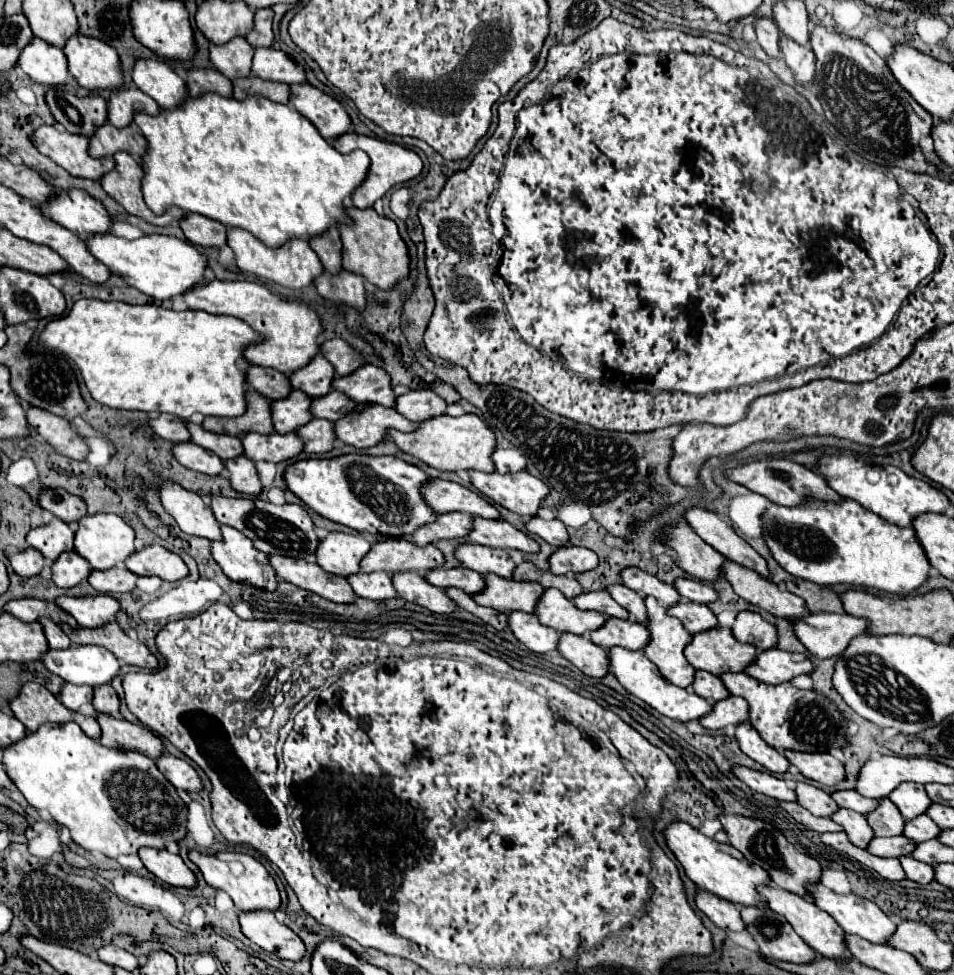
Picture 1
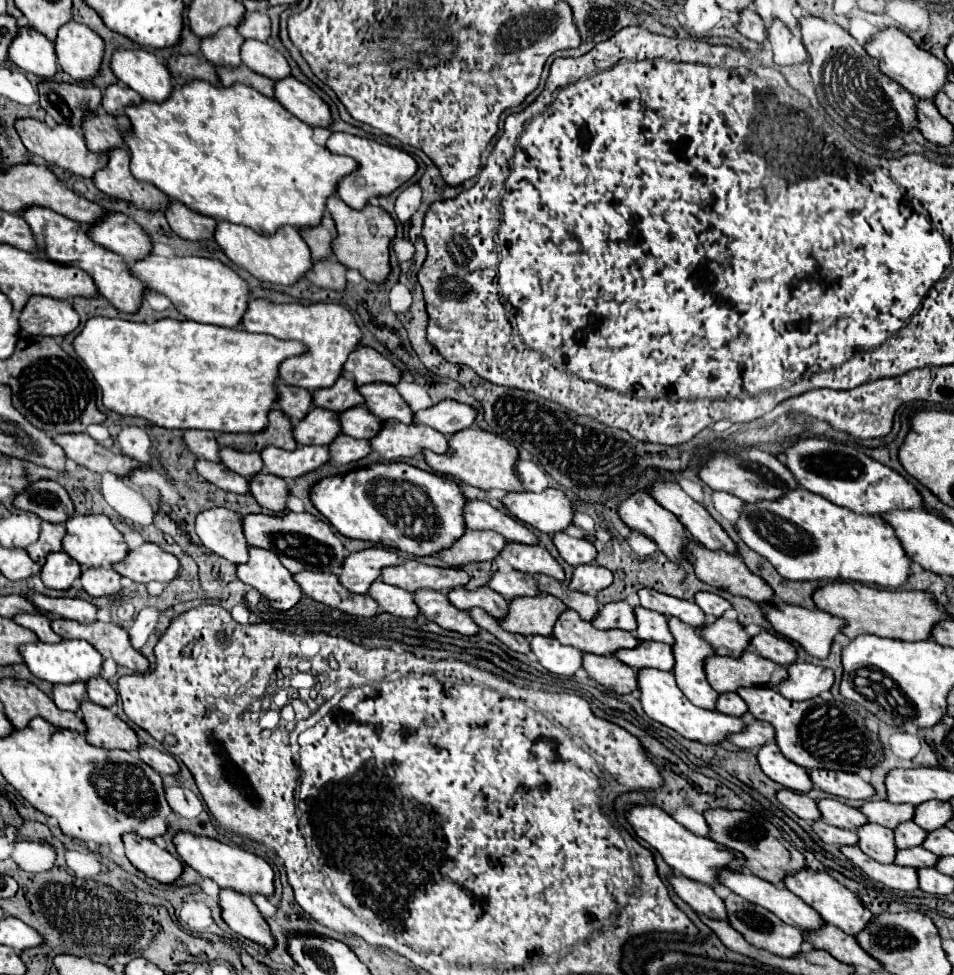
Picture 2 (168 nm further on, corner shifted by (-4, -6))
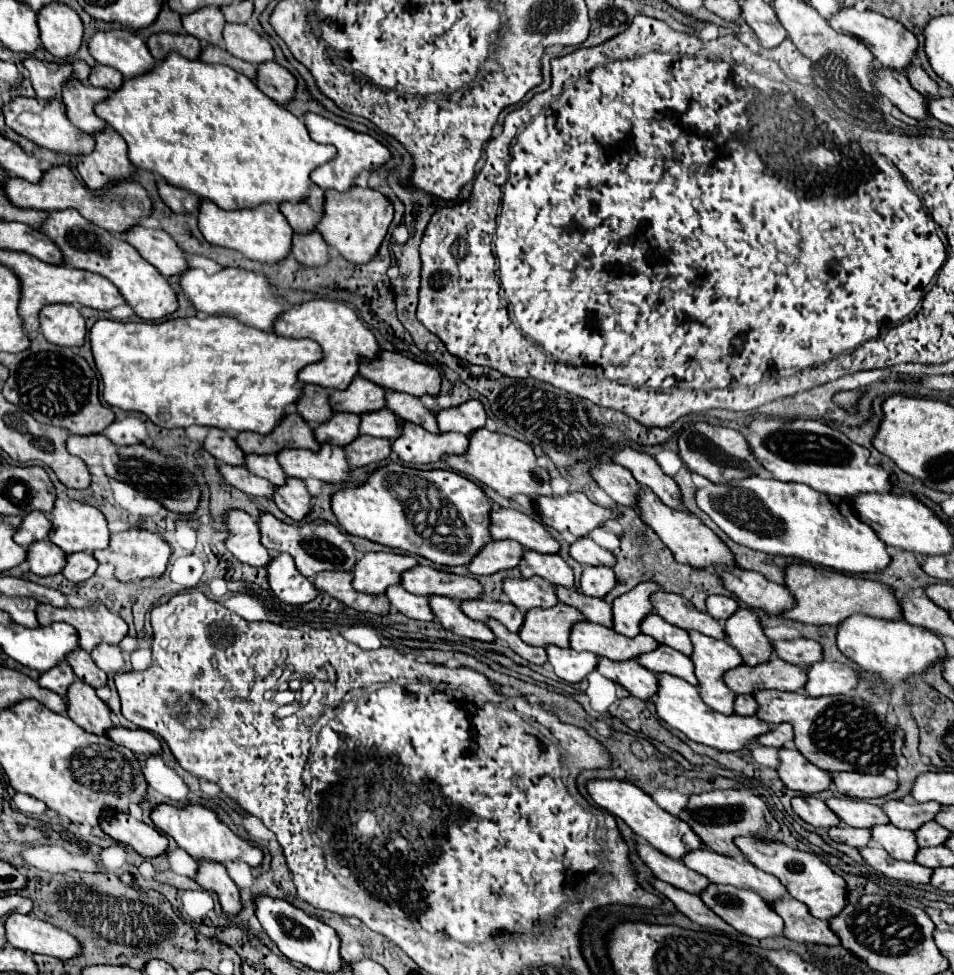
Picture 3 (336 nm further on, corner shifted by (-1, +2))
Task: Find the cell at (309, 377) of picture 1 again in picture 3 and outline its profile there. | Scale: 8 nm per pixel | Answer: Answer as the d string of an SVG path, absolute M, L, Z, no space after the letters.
M357 376L357 380L353 380L353 384L345 392L333 392L329 400L335 412L361 416L385 408L385 388Z

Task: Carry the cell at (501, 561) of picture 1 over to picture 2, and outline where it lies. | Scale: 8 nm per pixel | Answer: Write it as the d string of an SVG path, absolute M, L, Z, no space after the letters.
M502 570L492 572L488 586L492 590L496 590L498 594L502 594L506 600L518 598L518 596L536 596L538 588L536 588L536 580L524 572L516 572L510 570L508 574Z

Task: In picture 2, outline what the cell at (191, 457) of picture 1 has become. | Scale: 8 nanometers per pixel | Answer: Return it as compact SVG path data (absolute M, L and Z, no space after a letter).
M196 460L196 472L204 476L208 482L216 484L222 490L236 492L236 494L246 494L248 492L248 480L244 476L238 476L236 472L228 470L220 462L210 462L210 460Z

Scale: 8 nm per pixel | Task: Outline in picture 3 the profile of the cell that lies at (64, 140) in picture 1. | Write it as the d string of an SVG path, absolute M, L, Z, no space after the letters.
M13 96L7 104L3 104L3 116L5 124L13 128L17 134L37 142L43 148L65 152L65 154L85 154L95 148L95 140L91 134L79 130L73 126L65 114L65 106L59 98L55 100L39 100L39 98L27 98L27 96Z

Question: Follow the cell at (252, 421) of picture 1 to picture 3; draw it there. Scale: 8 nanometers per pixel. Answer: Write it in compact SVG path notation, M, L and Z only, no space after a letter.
M299 414L285 416L285 420L269 436L243 432L237 436L237 444L245 454L279 454L285 448L307 448L313 452L321 450L313 428L301 420Z

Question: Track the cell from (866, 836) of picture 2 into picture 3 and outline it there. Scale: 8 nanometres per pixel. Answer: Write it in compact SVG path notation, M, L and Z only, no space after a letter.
M885 824L885 826L871 828L871 834L873 834L873 844L883 846L893 858L905 862L915 860L919 846L911 830L901 830L893 824Z

